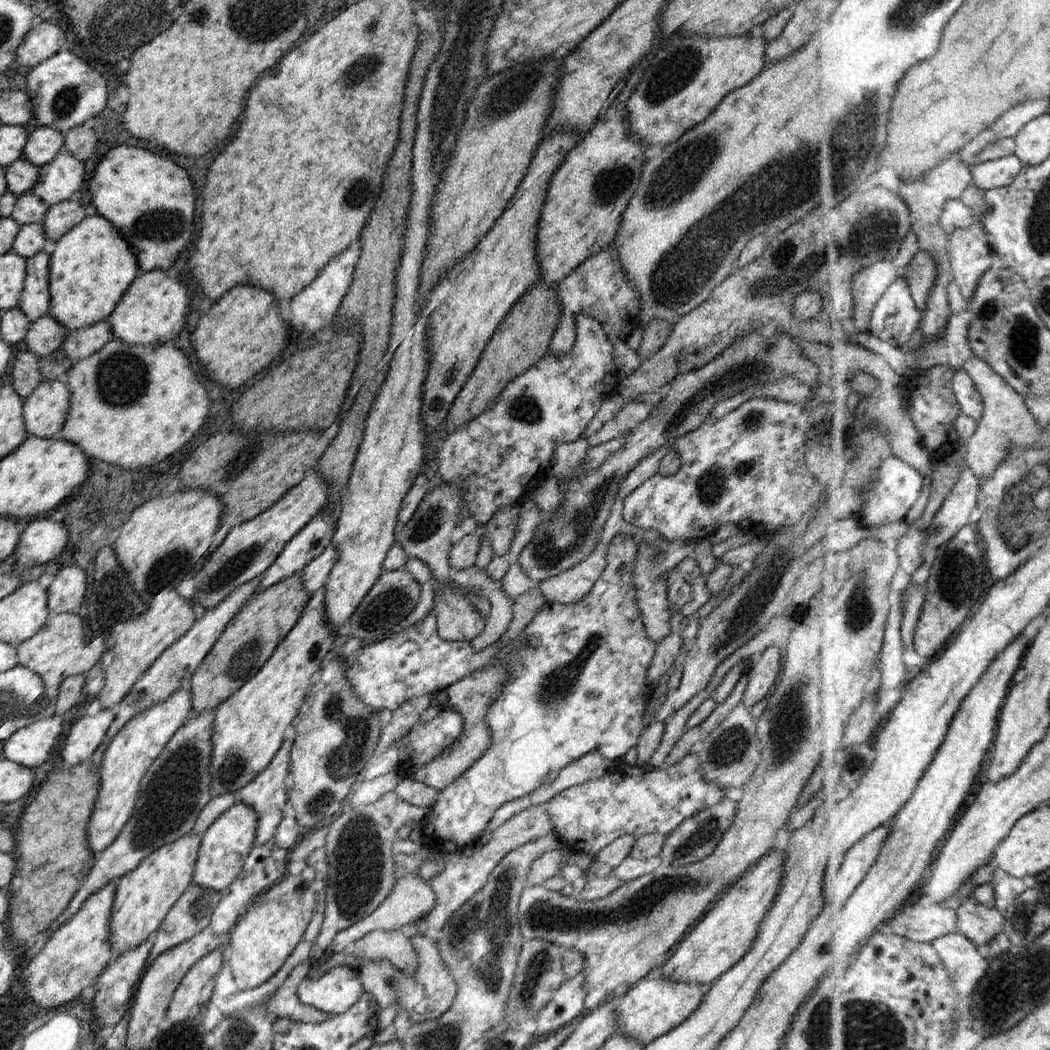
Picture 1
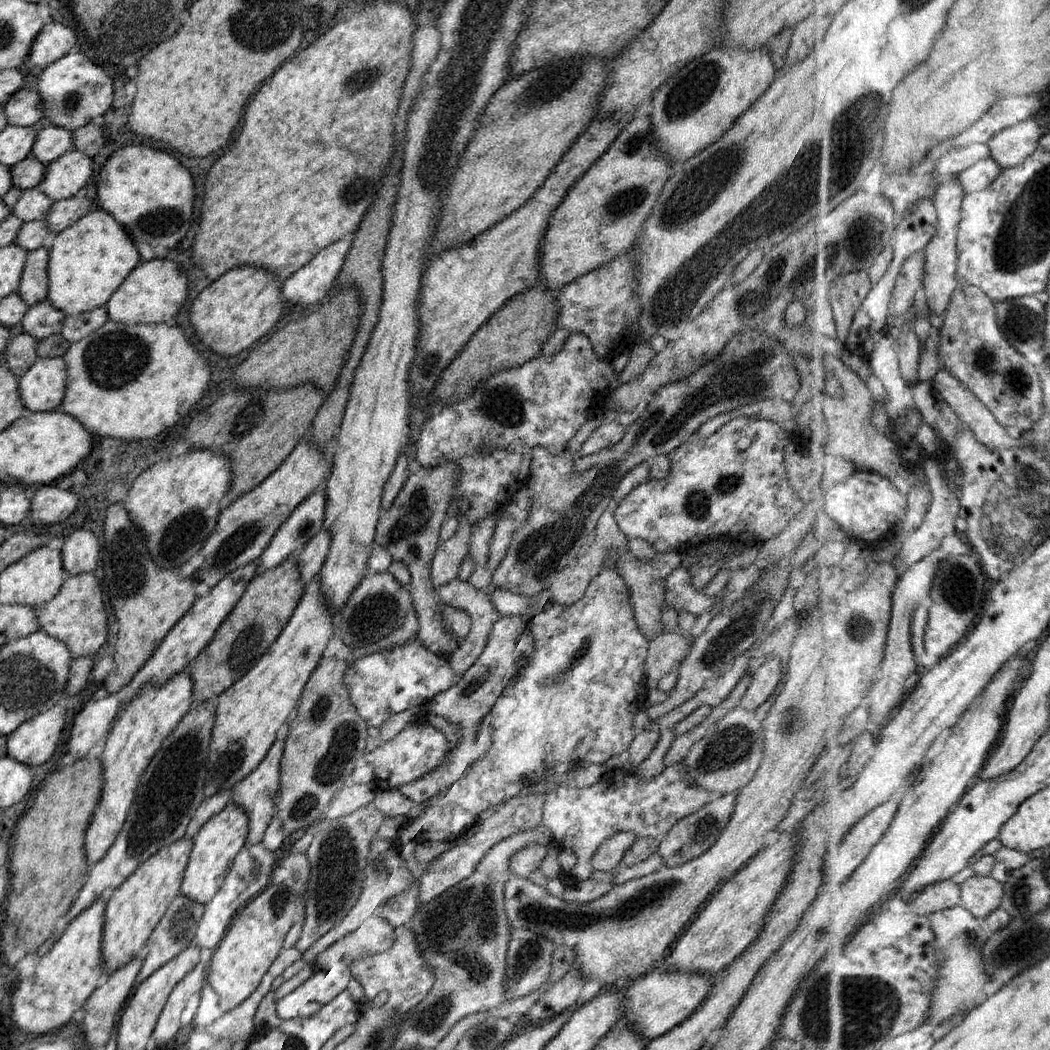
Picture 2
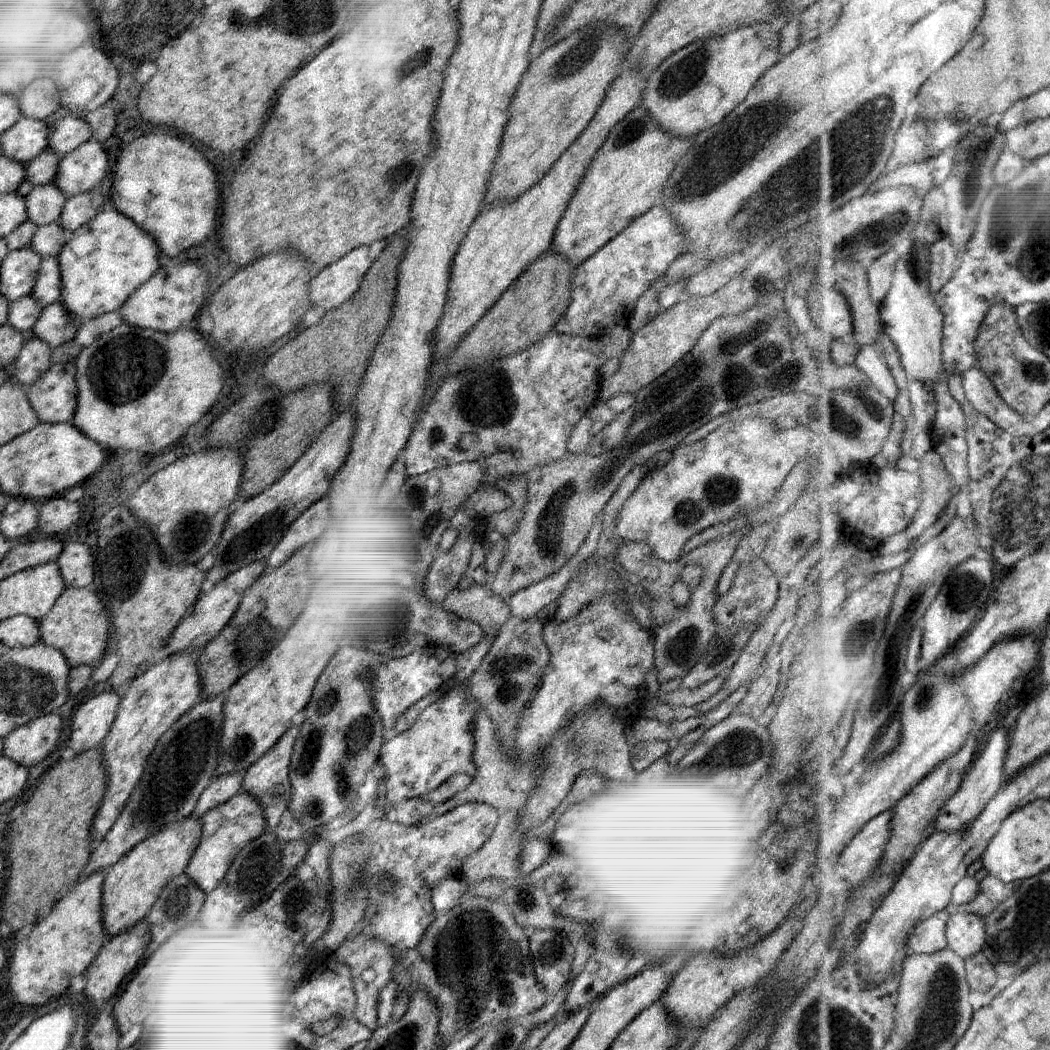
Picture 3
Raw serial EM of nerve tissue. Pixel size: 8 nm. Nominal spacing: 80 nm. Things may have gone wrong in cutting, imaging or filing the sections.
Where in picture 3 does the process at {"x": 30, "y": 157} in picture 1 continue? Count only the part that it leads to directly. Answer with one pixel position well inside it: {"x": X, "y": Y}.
{"x": 64, "y": 136}

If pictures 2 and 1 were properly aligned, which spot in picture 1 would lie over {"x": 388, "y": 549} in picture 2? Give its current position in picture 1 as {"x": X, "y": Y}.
{"x": 404, "y": 551}

